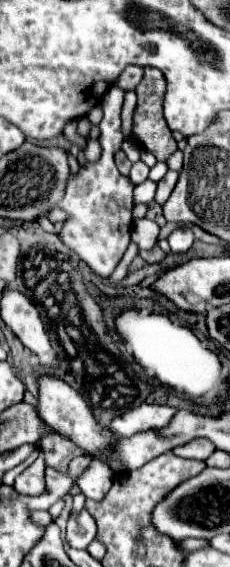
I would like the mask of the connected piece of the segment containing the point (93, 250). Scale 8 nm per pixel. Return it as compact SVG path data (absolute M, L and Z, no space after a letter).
M111 86L102 98L104 118L100 122L100 146L102 154L96 162L86 162L76 174L68 176L64 198L58 202L58 208L68 212L68 220L60 230L60 240L74 250L98 276L110 276L118 262L122 260L130 244L132 228L132 210L134 210L134 184L130 178L122 176L114 164L114 154L122 146L120 130L120 110L125 92L118 86Z

